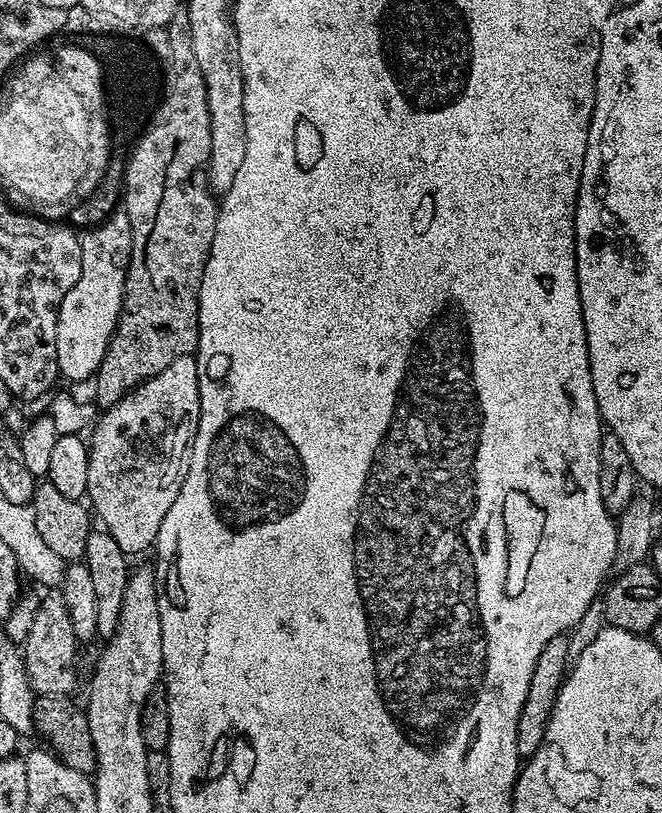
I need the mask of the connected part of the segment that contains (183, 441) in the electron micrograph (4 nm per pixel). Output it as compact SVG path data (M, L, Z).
M195 355L178 358L178 362L166 366L162 374L154 374L154 378L127 392L112 408L99 413L88 445L90 478L86 500L95 519L104 523L101 524L103 531L110 533L130 558L155 545L158 530L162 530L162 518L166 518L170 506L174 506L174 498L178 498L182 490L199 421L200 379Z

